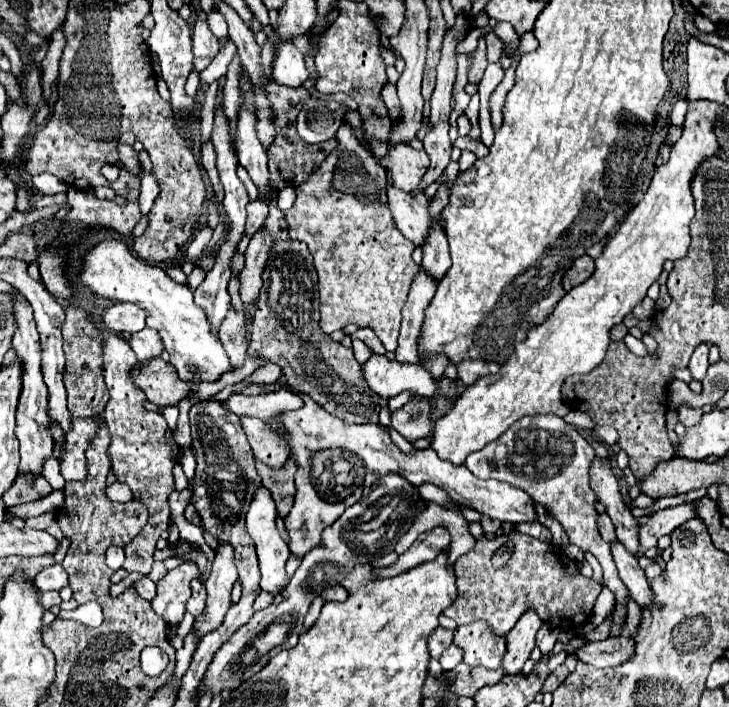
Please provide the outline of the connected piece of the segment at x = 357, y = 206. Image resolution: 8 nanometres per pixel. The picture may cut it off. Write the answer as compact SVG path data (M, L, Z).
M342 124L336 134L340 148L334 150L320 168L308 178L308 182L296 186L296 202L286 212L288 234L292 240L306 242L314 266L318 270L318 286L320 286L320 326L326 334L334 330L346 328L348 324L358 324L362 328L372 328L388 352L394 352L398 346L398 330L400 330L400 310L406 302L408 288L412 284L414 274L418 272L418 264L412 260L412 242L400 234L396 228L392 214L388 210L386 198L386 170L378 164L376 158L362 146L362 142L352 134L348 124Z

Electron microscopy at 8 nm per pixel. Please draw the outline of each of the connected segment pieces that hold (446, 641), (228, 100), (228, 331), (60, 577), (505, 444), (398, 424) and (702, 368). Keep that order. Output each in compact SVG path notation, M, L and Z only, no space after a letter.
M438 628L432 632L432 636L428 638L428 648L430 648L430 656L434 660L438 660L442 656L442 652L452 644L452 632L446 628Z
M234 56L234 60L228 66L226 72L226 82L224 82L224 112L230 120L230 136L234 140L236 136L236 116L238 116L238 106L240 106L240 96L238 96L238 76L240 76L240 58Z
M230 308L228 316L224 318L218 338L232 362L232 368L240 368L246 360L246 350L248 350L248 340L246 340L246 330L244 330L244 314L242 312L234 312L234 308Z
M52 564L36 574L34 584L40 590L60 590L62 586L68 584L68 574L62 570L60 564Z
M538 414L526 416L514 422L498 440L486 444L482 450L468 454L464 466L484 480L494 478L506 482L514 488L524 490L532 496L534 502L548 506L552 510L552 518L556 518L572 544L582 548L582 552L592 552L602 570L604 570L604 584L616 596L616 608L612 612L610 636L620 636L626 626L626 606L628 606L628 588L620 582L616 574L614 558L608 550L608 544L602 540L598 532L598 512L596 512L596 492L590 488L590 466L596 458L596 452L590 442L586 442L574 426L568 426L556 414Z
M414 398L392 412L392 428L396 428L408 442L428 438L434 430L432 398Z
M700 344L696 350L694 350L694 354L692 354L692 358L690 358L690 364L688 364L688 370L692 372L692 376L694 376L694 380L702 380L704 378L704 372L708 370L708 344Z

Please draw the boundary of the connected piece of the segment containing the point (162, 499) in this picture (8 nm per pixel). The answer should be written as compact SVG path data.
M102 330L102 340L104 340L104 382L110 392L110 400L104 410L104 420L112 436L108 448L112 460L112 472L116 474L118 482L130 486L134 500L144 502L144 506L148 506L150 512L148 524L124 548L126 550L124 568L128 572L148 574L152 568L152 554L156 550L156 540L170 524L168 494L174 490L172 468L178 462L180 448L174 444L172 436L166 436L168 424L164 416L160 412L150 412L144 408L146 396L130 380L130 370L138 364L138 358L128 346L128 340L124 340L120 334L112 334L112 330Z

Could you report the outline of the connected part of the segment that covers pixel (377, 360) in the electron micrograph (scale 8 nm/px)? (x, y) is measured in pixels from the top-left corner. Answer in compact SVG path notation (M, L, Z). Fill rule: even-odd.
M376 354L370 356L368 362L364 362L364 380L368 380L368 386L384 400L394 398L404 390L412 390L416 396L434 396L436 392L440 392L450 400L456 400L460 396L458 386L448 376L442 376L436 380L436 378L432 378L432 374L428 370L424 370L424 364L408 364L408 362L388 360L386 356L376 356Z

